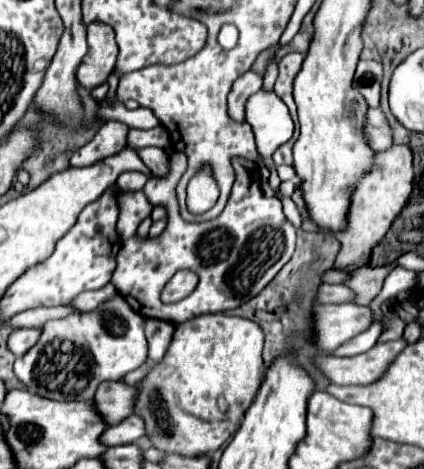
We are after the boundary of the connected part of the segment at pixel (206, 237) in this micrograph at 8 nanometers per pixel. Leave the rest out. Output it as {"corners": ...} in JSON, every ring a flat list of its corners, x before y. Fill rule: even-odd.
{"corners":[[173,152,167,176,151,176,147,180,143,192,151,204,161,204,167,208,167,228,159,238,141,238,135,234,125,240,111,278,115,288,137,314,145,318,171,320,175,324,201,314,233,310,249,302,289,262,295,250,295,228,285,218,281,200,263,196,255,164,243,158,233,158,235,184,225,210,207,222,185,222,179,214,175,196,175,186,185,172,185,166,185,154],[183,268,193,270,199,276,199,284,187,298,179,300,177,304,163,304,159,300,163,286,177,270]]}

